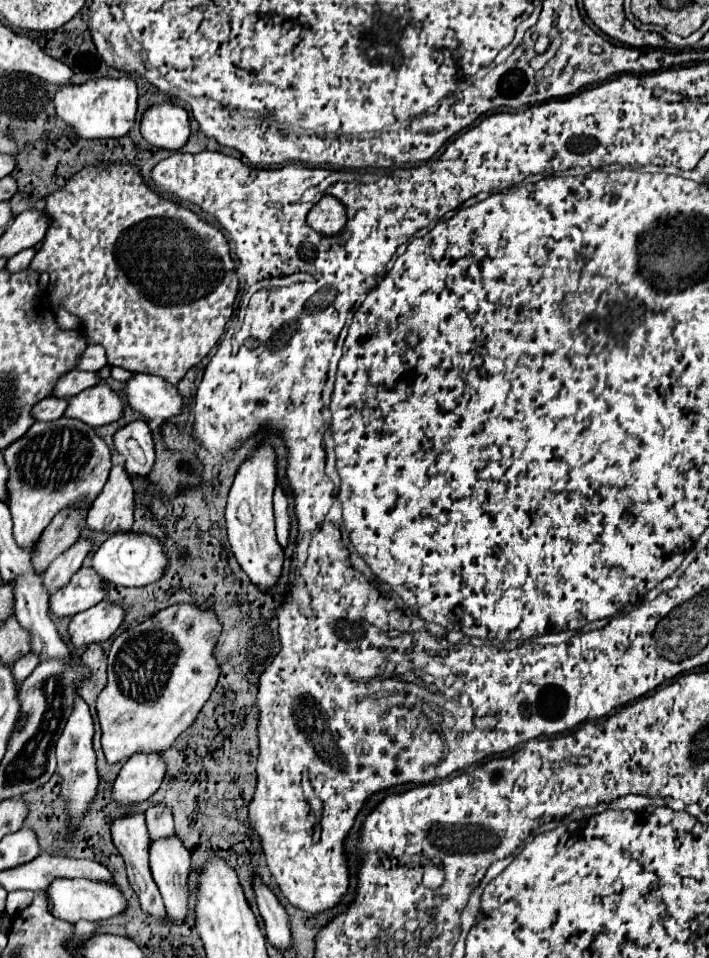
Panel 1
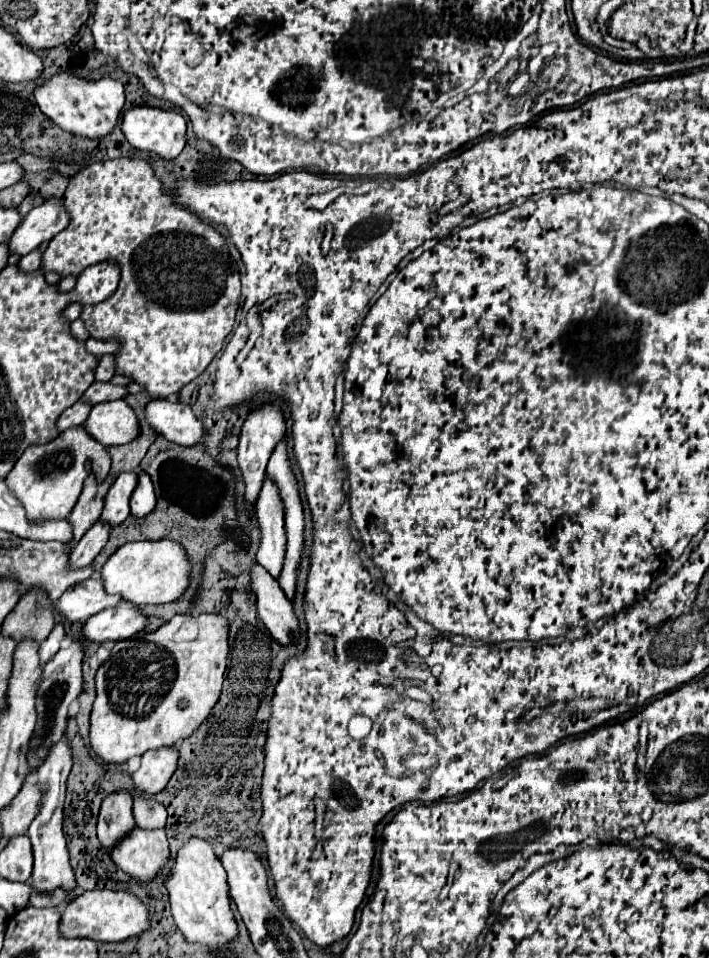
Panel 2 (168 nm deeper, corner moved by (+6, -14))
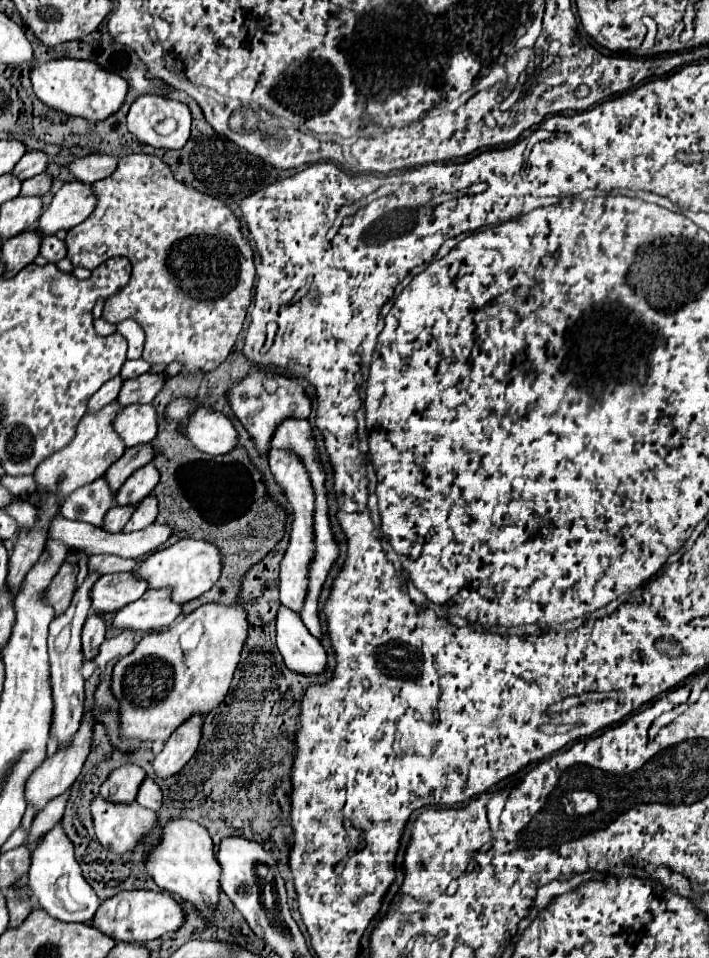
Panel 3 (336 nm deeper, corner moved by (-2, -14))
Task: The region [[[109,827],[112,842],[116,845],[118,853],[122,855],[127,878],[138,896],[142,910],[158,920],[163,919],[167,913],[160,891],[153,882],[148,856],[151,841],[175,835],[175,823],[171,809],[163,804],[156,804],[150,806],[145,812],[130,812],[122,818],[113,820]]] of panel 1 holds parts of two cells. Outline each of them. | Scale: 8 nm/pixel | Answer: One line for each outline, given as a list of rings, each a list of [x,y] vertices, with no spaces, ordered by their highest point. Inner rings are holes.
[[[163,804],[150,806],[145,811],[145,823],[151,841],[175,835],[172,811]]]
[[[130,812],[126,816],[122,816],[122,818],[113,820],[109,827],[112,842],[116,845],[118,853],[122,855],[127,878],[138,896],[142,910],[158,920],[163,919],[167,915],[166,909],[160,891],[157,890],[150,873],[148,856],[151,839],[145,823],[145,812]]]

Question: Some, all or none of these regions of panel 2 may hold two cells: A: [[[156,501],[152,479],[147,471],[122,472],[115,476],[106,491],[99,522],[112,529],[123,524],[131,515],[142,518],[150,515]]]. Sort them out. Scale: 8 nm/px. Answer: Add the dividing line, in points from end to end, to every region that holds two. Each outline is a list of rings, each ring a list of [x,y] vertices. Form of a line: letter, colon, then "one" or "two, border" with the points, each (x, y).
A: two, border (137, 472), (137, 481), (128, 499), (131, 514)

